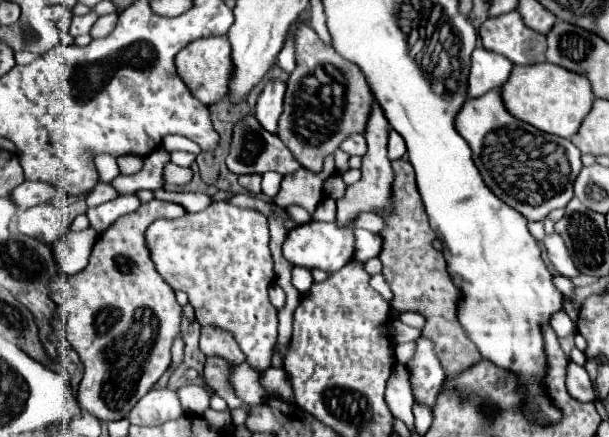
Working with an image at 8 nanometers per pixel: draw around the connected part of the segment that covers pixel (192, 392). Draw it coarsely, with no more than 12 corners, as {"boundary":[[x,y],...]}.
{"boundary":[[186,384],[176,394],[184,414],[202,416],[210,392]]}

